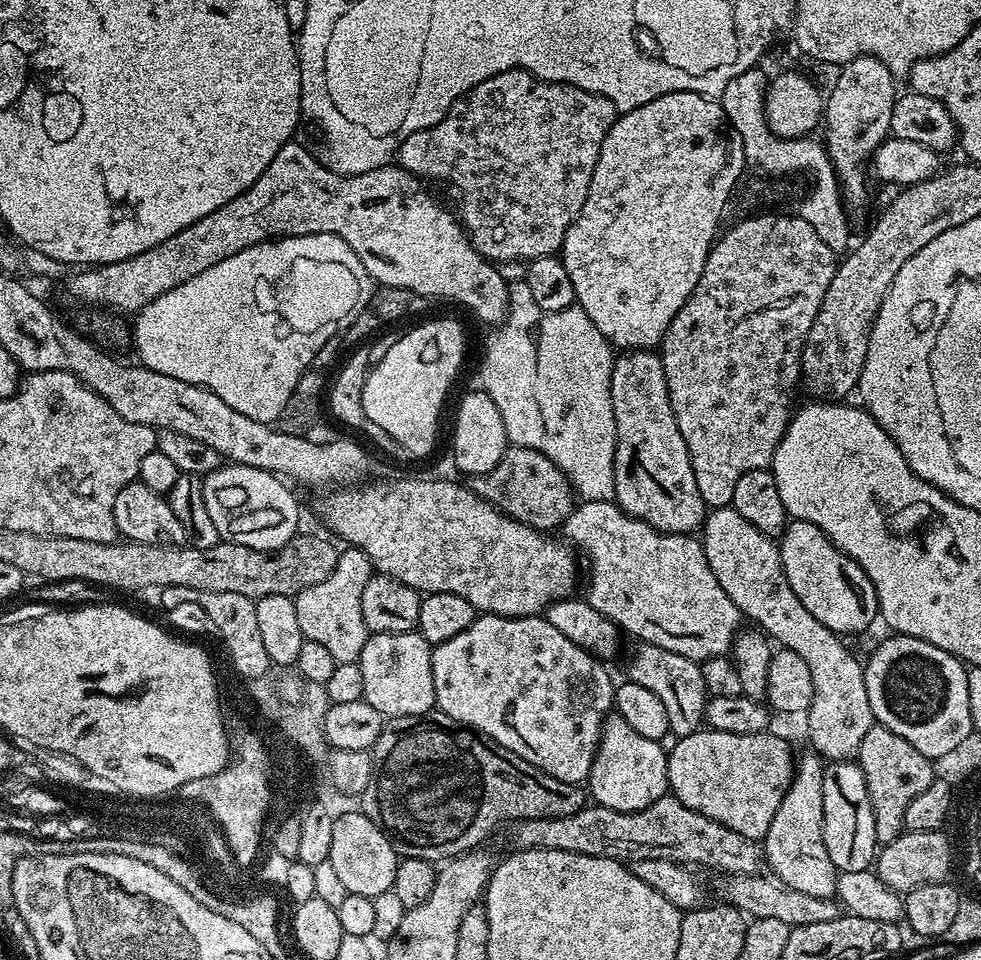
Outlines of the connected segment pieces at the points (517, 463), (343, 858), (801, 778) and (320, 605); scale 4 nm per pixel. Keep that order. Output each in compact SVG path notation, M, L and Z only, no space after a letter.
M509 447L498 466L484 476L475 477L470 487L481 500L496 505L511 520L522 522L540 532L551 533L559 529L574 507L572 485L564 477L563 470L538 450L529 448Z
M363 811L341 814L332 828L328 859L347 893L374 898L391 891L400 858L379 825L370 822Z
M820 770L813 776L800 771L793 775L792 785L786 790L782 806L778 806L778 814L774 814L774 822L770 822L770 830L762 841L762 856L767 871L781 884L794 886L794 890L802 890L802 894L810 894L810 898L832 898L836 894L838 873L834 862L830 862L830 854L826 854L822 834L823 777L824 773Z
M348 546L340 552L338 562L334 562L334 570L330 575L318 582L318 586L310 586L302 590L294 597L298 610L298 622L302 626L302 634L305 640L319 642L330 653L338 664L357 663L362 654L362 646L366 646L369 638L369 630L362 618L362 590L366 590L366 582L374 575L372 563L362 554L362 550Z

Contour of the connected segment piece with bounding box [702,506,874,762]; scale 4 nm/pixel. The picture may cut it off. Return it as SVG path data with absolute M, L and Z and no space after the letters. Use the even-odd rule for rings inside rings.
M731 506L711 509L705 515L702 525L702 543L706 562L710 562L710 570L714 570L714 578L718 578L718 586L726 590L726 598L738 606L741 617L753 620L755 627L775 642L779 647L794 650L806 667L810 669L810 678L814 682L814 698L806 713L808 719L808 736L812 744L825 756L825 761L852 760L859 753L862 738L866 738L866 730L870 730L874 717L870 710L870 698L866 695L866 678L864 677L864 664L846 645L841 637L831 632L802 602L798 602L798 594L790 590L790 582L786 582L786 570L782 566L779 543L773 537L762 534L758 526L750 526L742 514Z

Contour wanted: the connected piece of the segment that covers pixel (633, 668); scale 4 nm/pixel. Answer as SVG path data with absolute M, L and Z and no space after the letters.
M643 642L635 646L636 653L628 660L627 679L646 686L651 693L659 697L669 719L668 731L673 737L679 738L701 731L704 724L704 707L710 699L707 687L703 684L701 665L690 658L682 658L682 654L662 650L662 646Z

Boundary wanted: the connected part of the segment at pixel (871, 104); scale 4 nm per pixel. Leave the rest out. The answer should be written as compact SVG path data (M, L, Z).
M859 56L850 63L843 65L839 69L840 77L836 80L836 85L832 88L832 93L826 96L826 103L823 105L822 143L827 148L829 162L836 171L836 180L839 182L840 193L847 207L860 208L868 198L868 188L866 178L868 174L866 165L871 161L872 155L876 153L876 148L883 140L887 140L891 133L891 111L894 110L898 97L897 77L892 75L890 70L878 58L873 56Z

